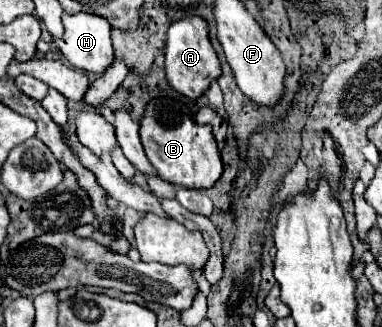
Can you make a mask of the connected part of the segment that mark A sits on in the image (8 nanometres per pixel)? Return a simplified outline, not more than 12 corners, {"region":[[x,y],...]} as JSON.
{"region":[[205,19],[169,27],[165,73],[189,99],[221,75]]}

